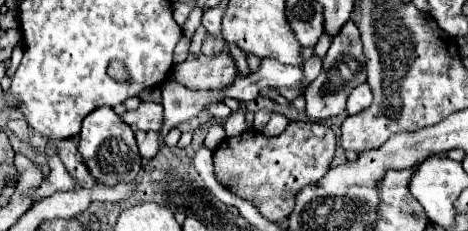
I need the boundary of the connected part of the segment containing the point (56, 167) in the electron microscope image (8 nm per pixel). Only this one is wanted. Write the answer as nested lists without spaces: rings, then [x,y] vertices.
[[[57,155],[47,157],[47,160],[50,162],[50,174],[47,179],[42,181],[42,186],[34,192],[34,200],[42,200],[44,196],[50,196],[58,190],[78,188],[78,182],[74,182],[74,178],[70,178],[70,174],[66,174],[66,168],[62,166]]]

